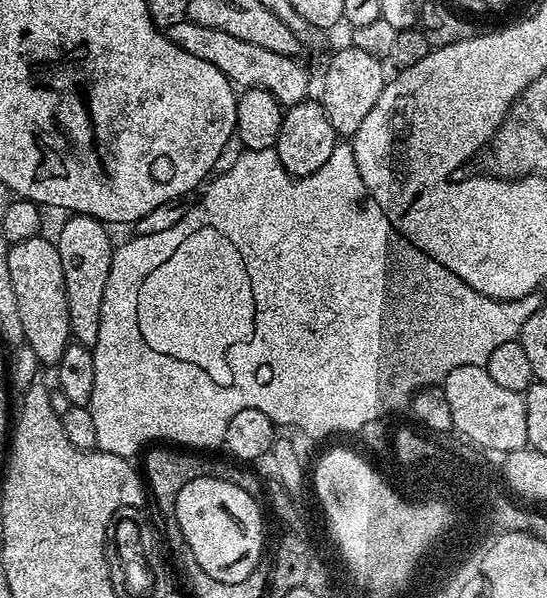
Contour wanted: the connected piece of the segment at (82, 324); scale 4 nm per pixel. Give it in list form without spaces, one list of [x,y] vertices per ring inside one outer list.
[[[70,215],[56,236],[60,263],[64,267],[64,291],[68,295],[70,336],[77,344],[93,347],[100,335],[100,307],[104,303],[104,287],[108,287],[108,271],[116,248],[110,242],[107,226],[88,215]]]

